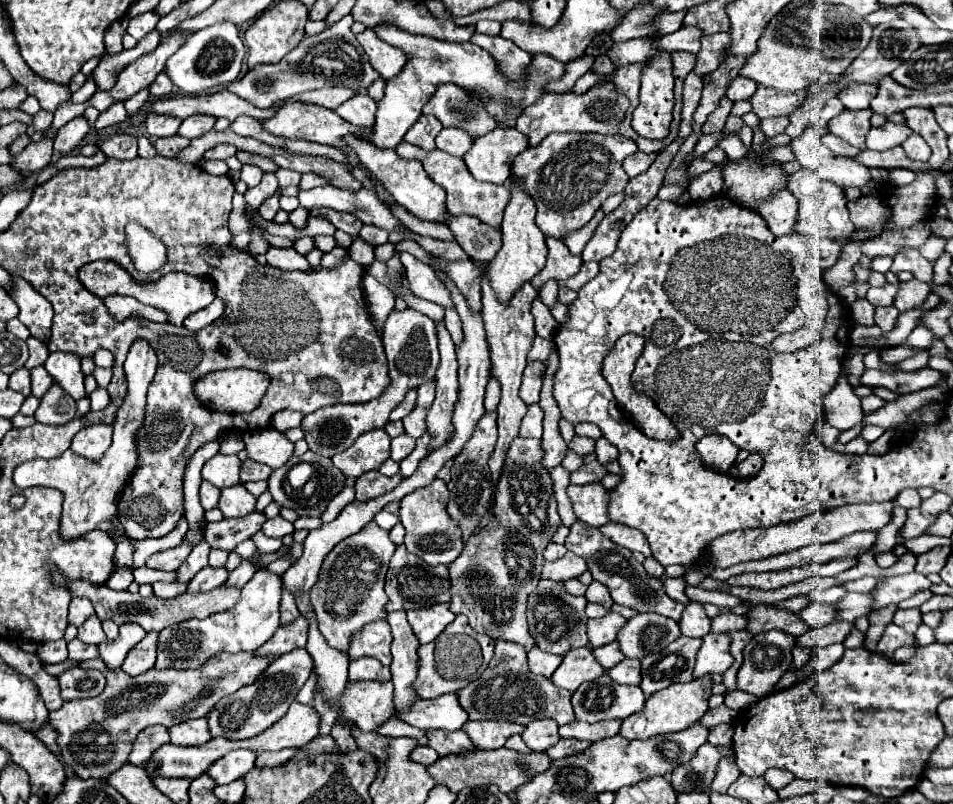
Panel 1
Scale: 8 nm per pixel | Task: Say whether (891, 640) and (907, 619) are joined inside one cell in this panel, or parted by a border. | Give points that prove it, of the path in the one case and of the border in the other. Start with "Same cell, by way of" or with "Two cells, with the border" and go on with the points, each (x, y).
Two cells, with the border (893, 623), (903, 628), (904, 631), (914, 634)

